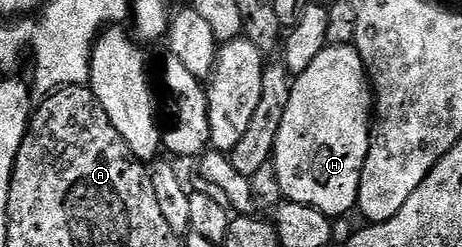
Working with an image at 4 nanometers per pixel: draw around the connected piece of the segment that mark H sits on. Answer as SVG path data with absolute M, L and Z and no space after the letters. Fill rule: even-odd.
M327 45L324 52L320 52L320 56L316 56L316 60L312 60L312 64L308 64L308 68L303 74L297 75L293 79L290 87L290 99L288 100L288 108L284 111L284 120L280 123L280 136L276 136L276 148L274 149L274 157L272 159L276 170L276 176L279 177L280 188L282 189L283 199L287 202L299 202L305 206L316 208L327 216L346 216L349 210L353 211L358 205L358 193L360 192L360 176L364 168L364 160L368 156L368 148L370 147L370 132L372 129L372 87L370 79L366 73L366 66L362 62L362 58L358 55L353 45L348 46L332 46Z

